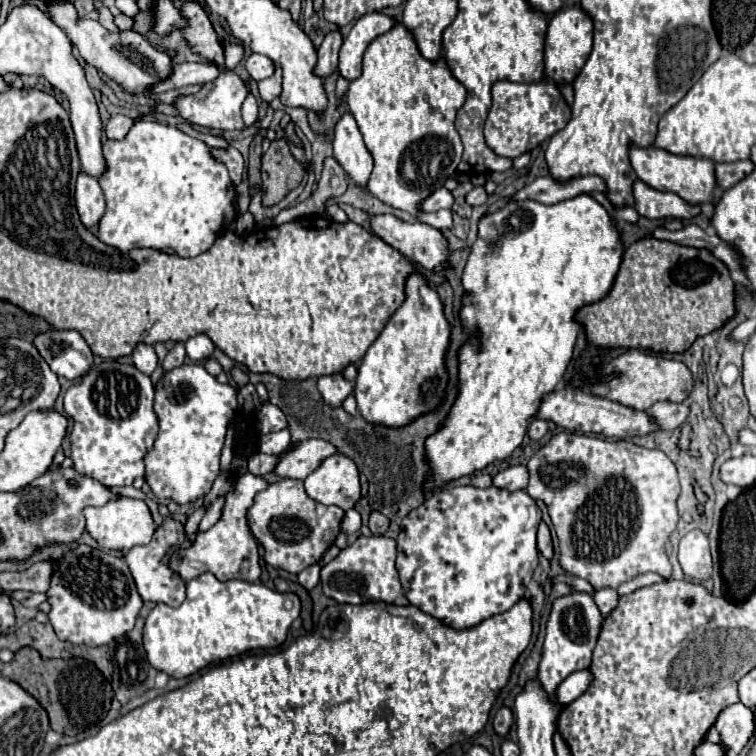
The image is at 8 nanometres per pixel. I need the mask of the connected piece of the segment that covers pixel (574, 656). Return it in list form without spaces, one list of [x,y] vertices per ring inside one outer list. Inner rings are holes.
[[[569,593],[563,597],[557,597],[551,607],[551,615],[547,619],[547,631],[545,631],[545,643],[543,643],[543,659],[539,663],[537,679],[541,681],[543,689],[553,699],[555,687],[569,677],[575,671],[587,669],[591,663],[591,653],[597,645],[597,637],[601,631],[603,615],[599,613],[593,595],[589,593]]]

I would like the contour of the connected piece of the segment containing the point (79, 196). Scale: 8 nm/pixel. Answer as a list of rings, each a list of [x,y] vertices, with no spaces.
[[[83,171],[79,173],[75,183],[75,207],[85,227],[97,225],[101,215],[105,213],[105,199],[97,179],[85,175]]]

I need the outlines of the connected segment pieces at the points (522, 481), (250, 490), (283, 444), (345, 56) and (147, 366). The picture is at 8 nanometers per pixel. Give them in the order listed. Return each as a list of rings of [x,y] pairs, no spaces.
[[[515,465],[515,467],[509,467],[509,469],[499,471],[495,475],[493,477],[493,487],[507,489],[507,491],[519,491],[519,489],[527,487],[527,481],[529,481],[527,469],[523,465]]]
[[[243,475],[235,481],[233,491],[227,493],[227,505],[223,507],[221,519],[205,533],[197,533],[197,539],[191,547],[173,549],[169,555],[169,567],[183,577],[183,581],[191,581],[201,573],[213,573],[219,581],[243,579],[243,581],[259,581],[261,577],[261,559],[257,551],[257,541],[247,525],[247,511],[253,505],[253,495],[269,487],[269,483],[259,475]]]
[[[287,429],[277,431],[277,433],[267,433],[259,441],[259,451],[267,455],[279,455],[291,445],[291,435]]]
[[[367,13],[363,15],[349,31],[349,35],[343,39],[341,51],[339,51],[339,73],[353,81],[361,75],[361,63],[363,63],[363,53],[367,45],[387,33],[395,25],[395,19],[385,15],[385,13]]]
[[[139,343],[131,355],[135,367],[145,373],[145,375],[151,375],[157,367],[157,355],[155,355],[155,349],[153,345],[147,345],[147,343]]]

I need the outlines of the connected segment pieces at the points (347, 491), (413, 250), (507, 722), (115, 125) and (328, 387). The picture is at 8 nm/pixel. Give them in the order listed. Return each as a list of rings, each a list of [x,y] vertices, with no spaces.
[[[341,453],[331,455],[305,479],[305,489],[311,499],[349,511],[361,497],[357,465]]]
[[[371,215],[371,217],[369,217],[369,227],[371,227],[373,233],[379,235],[385,243],[389,243],[391,247],[399,249],[409,261],[421,265],[423,269],[433,271],[433,273],[441,273],[441,271],[445,269],[445,263],[447,263],[447,259],[449,259],[447,241],[443,239],[443,235],[441,235],[435,227],[429,227],[429,225],[421,223],[421,221],[407,223],[407,221],[397,219],[395,215]]]
[[[501,707],[497,713],[495,713],[495,719],[493,719],[493,729],[497,735],[507,735],[509,727],[513,725],[513,711],[509,707]]]
[[[113,115],[105,127],[105,133],[109,139],[123,139],[127,135],[127,131],[131,129],[133,119],[127,115]]]
[[[341,373],[325,375],[325,377],[319,377],[317,381],[319,381],[321,397],[325,403],[329,403],[329,407],[341,407],[341,403],[353,393],[353,385],[345,381]]]

